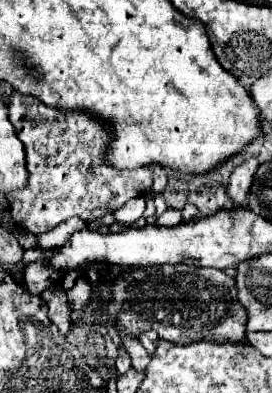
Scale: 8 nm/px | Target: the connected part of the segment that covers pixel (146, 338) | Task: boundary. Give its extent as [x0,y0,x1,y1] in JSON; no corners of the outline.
[139,331,159,355]

